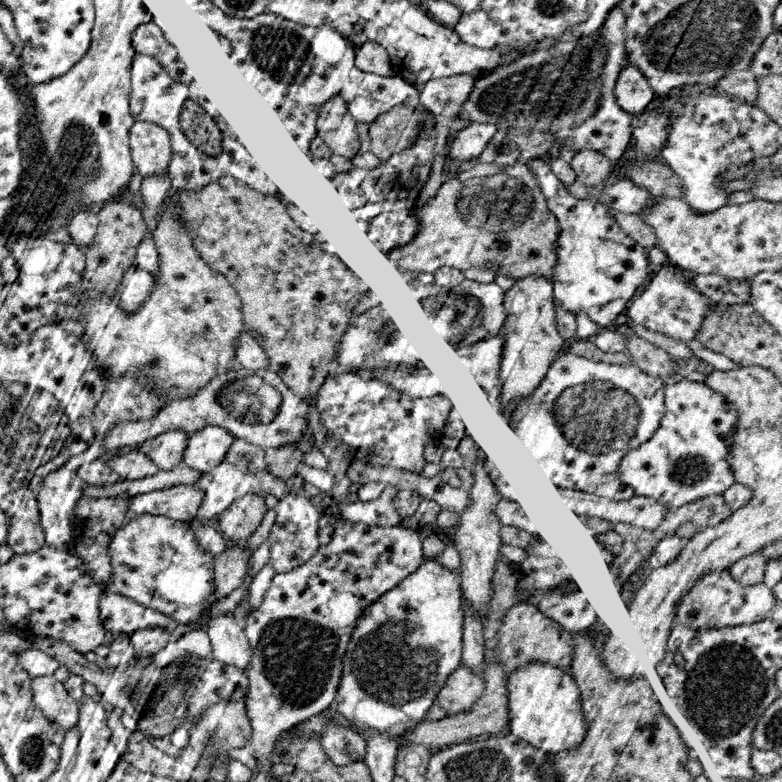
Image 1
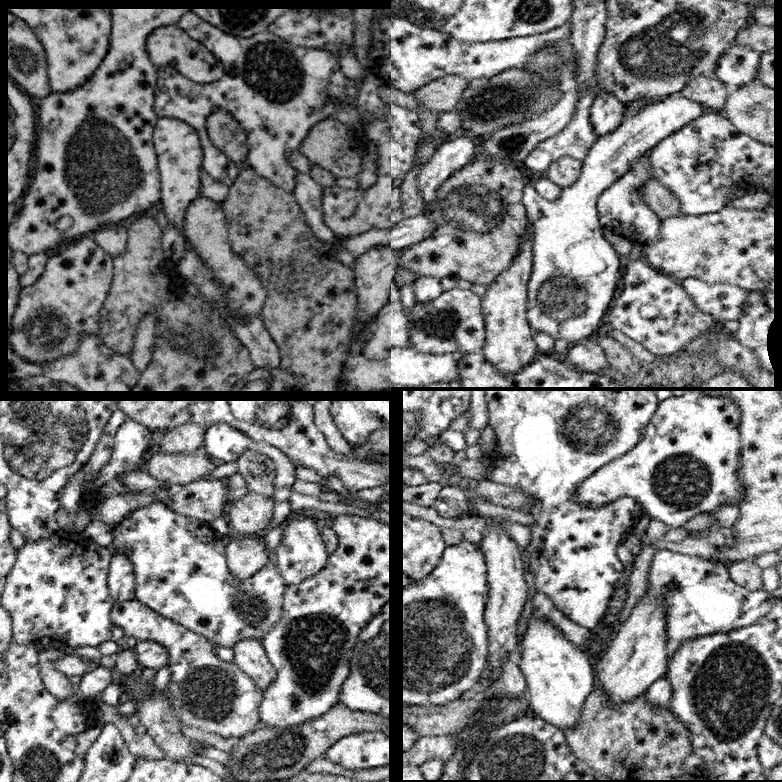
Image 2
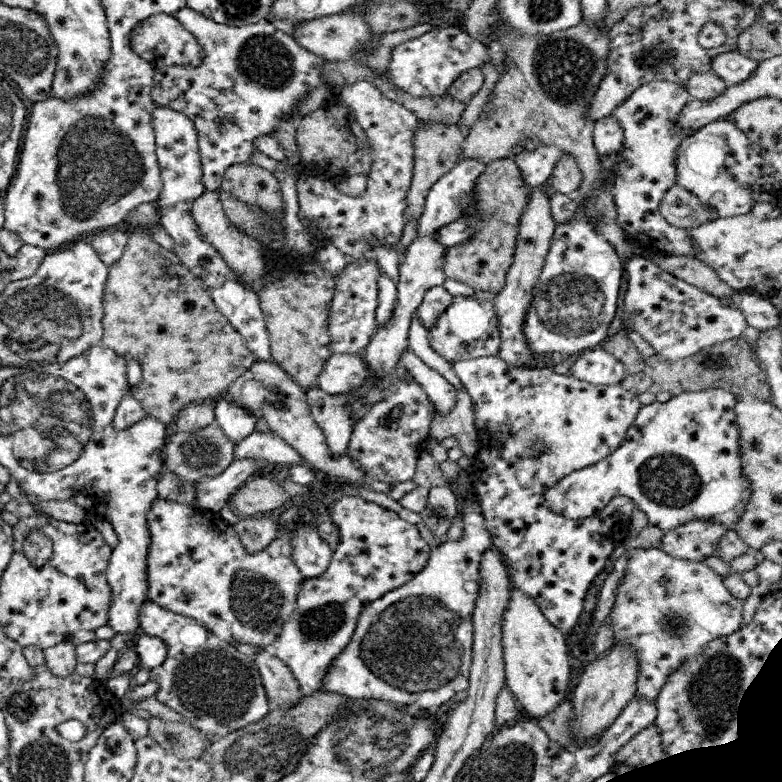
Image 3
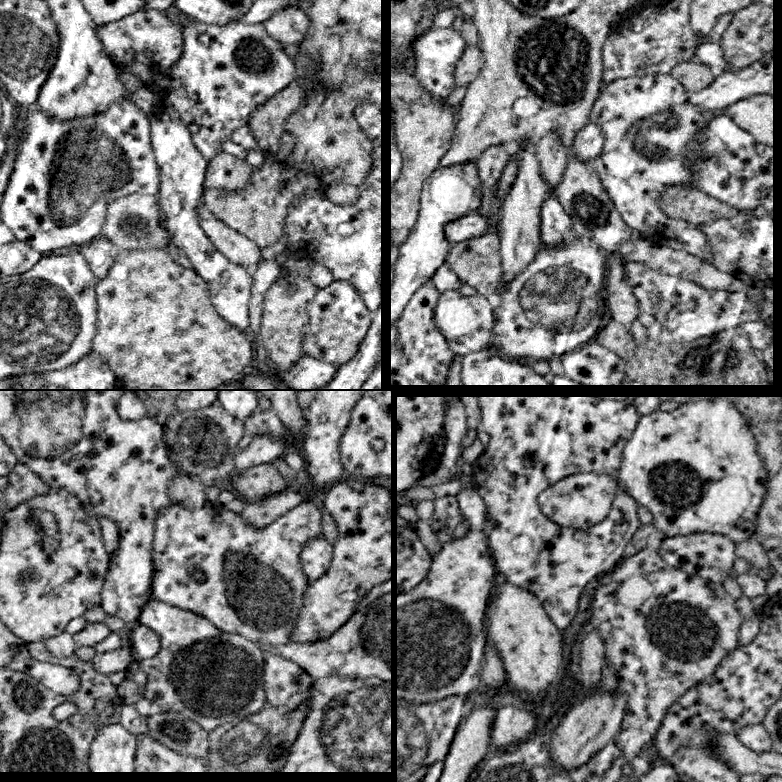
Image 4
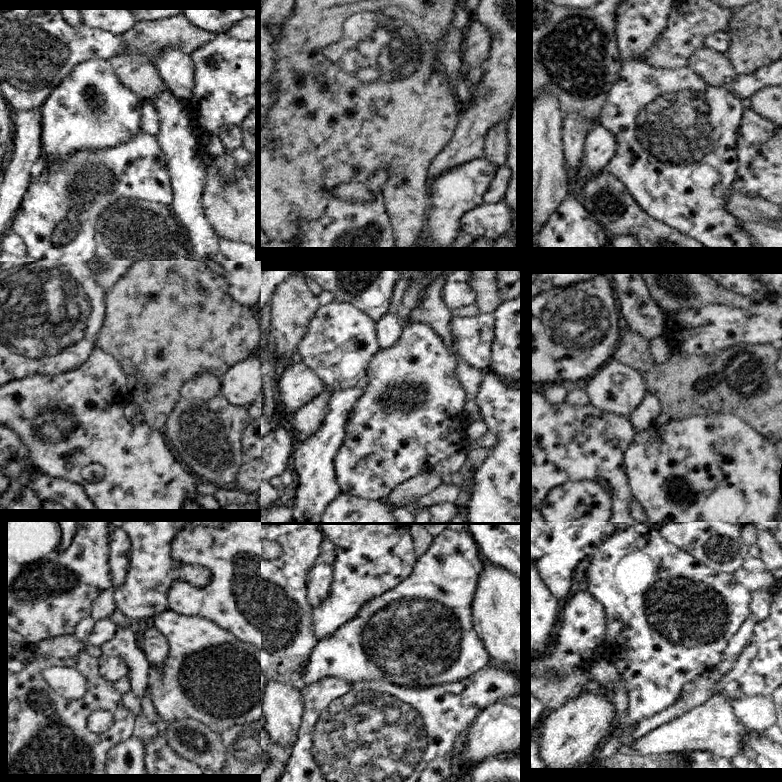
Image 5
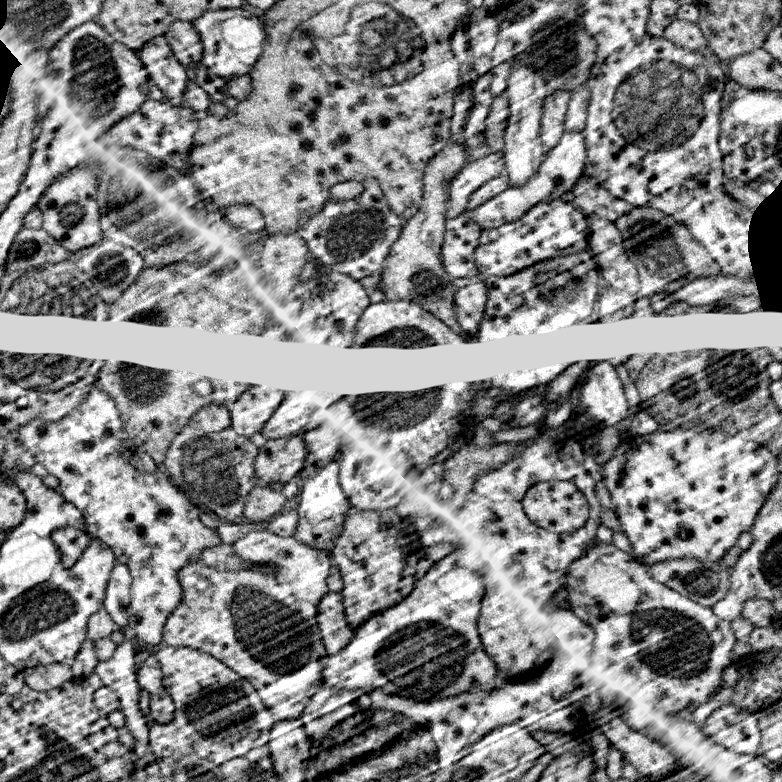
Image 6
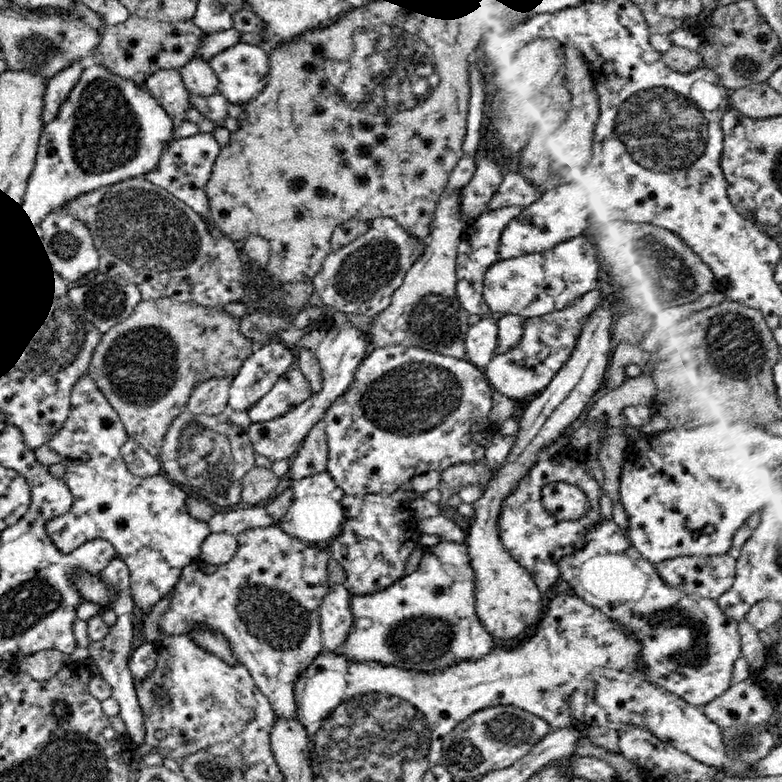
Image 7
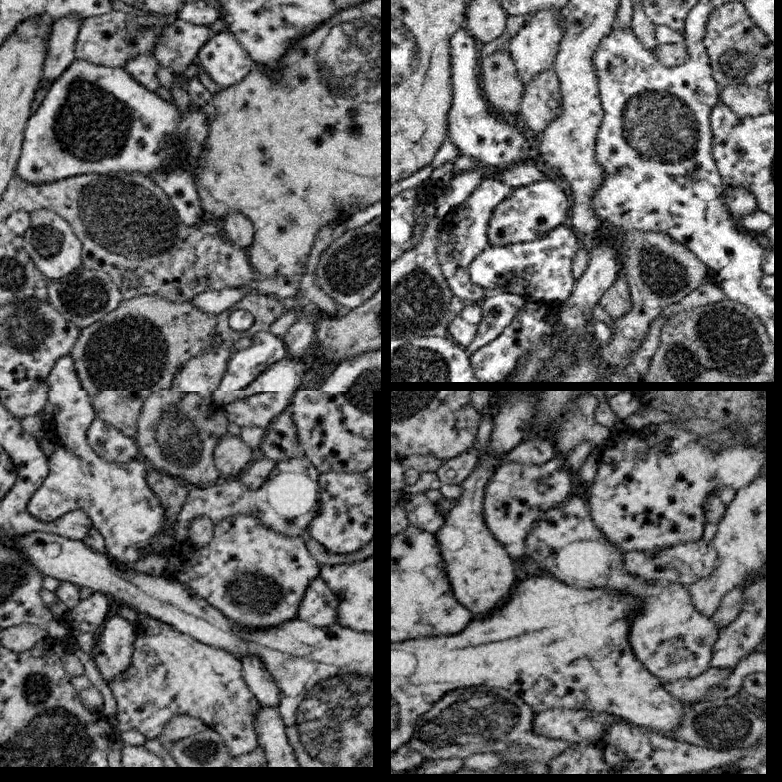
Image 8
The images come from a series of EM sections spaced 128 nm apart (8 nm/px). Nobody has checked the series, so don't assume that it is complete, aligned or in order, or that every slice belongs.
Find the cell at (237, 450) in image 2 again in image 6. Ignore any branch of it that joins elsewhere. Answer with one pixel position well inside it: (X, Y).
(250, 411)

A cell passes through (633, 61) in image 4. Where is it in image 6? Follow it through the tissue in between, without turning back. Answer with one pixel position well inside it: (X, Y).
(663, 11)

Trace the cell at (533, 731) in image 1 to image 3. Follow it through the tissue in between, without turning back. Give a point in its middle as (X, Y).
(537, 665)

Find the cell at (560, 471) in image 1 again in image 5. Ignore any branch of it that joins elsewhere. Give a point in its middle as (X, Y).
(550, 446)

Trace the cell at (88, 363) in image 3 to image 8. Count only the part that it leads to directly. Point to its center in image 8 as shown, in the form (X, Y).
(116, 497)

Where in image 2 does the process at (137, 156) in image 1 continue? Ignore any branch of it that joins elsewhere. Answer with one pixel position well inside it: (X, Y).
(180, 150)

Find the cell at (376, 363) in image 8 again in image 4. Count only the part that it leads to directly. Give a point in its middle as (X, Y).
(403, 437)

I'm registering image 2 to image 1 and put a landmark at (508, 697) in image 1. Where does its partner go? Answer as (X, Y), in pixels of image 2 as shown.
(535, 683)

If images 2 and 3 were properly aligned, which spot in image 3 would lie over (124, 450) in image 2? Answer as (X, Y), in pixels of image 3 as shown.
(127, 440)

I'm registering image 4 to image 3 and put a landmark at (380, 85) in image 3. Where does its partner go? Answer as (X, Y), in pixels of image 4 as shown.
(369, 83)

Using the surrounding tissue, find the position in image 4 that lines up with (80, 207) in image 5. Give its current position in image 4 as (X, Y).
(75, 196)

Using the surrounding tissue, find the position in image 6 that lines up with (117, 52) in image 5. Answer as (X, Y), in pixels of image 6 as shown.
(116, 12)

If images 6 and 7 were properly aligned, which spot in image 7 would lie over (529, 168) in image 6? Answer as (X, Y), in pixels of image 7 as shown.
(541, 196)

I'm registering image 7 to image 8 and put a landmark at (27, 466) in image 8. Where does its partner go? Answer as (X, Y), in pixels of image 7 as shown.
(50, 490)

